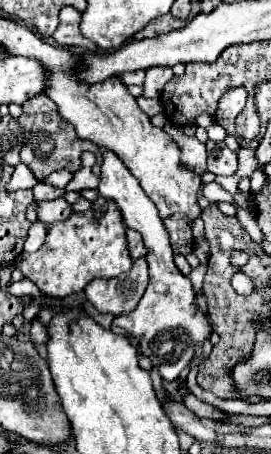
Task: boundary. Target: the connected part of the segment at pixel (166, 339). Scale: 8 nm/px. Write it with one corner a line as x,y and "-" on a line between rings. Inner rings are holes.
102,150
102,154
104,154
104,164
102,164
98,192
100,196
112,198
118,204
122,220
128,228
134,228
142,234
144,246
148,250
146,260
150,266
150,282
138,306
130,314
116,316
112,324
136,336
144,356
152,360
152,364
160,370
164,380
172,382
190,364
194,356
194,346
210,336
210,322
196,306
196,296
190,280
182,276
174,266
168,232
162,224
162,218
158,216
156,206
150,202
150,198
146,198
138,180
130,174
130,170
120,162
116,154
110,154
108,150

